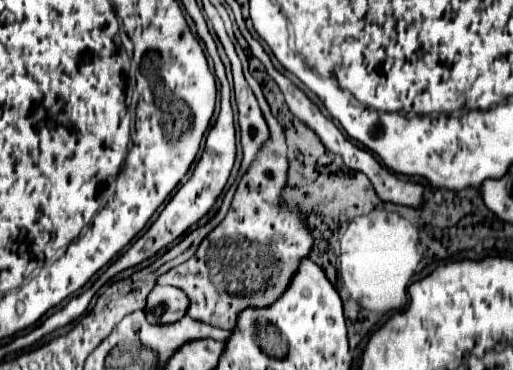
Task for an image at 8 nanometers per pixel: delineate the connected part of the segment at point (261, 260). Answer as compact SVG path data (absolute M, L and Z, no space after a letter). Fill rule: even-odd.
M260 105L260 109L270 137L242 175L226 217L204 237L196 255L156 279L156 283L174 285L188 295L188 317L226 331L232 329L242 309L270 305L290 283L298 259L306 257L312 247L304 219L296 211L280 207L280 189L286 183L288 169L284 131L268 105Z

